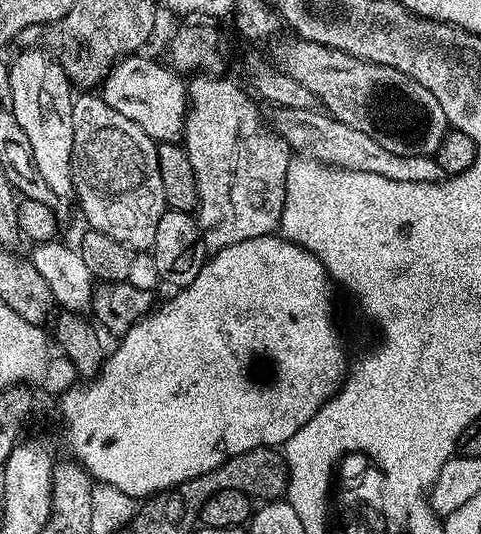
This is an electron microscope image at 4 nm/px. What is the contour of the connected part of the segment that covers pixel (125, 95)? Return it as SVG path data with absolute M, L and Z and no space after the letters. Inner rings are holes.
M127 56L106 74L100 97L126 119L132 120L157 143L175 143L185 131L188 113L188 88L178 78L168 78L169 69L157 66L142 56Z

